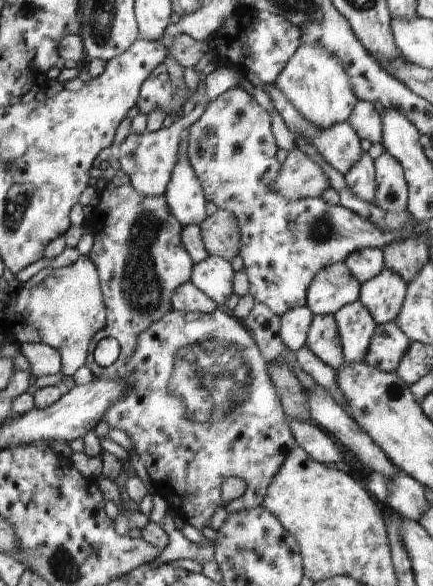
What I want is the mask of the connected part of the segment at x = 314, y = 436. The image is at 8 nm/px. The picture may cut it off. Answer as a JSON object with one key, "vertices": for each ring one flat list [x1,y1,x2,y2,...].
{"vertices":[[290,420,290,426,293,427,293,434,297,439,298,445,303,447,309,455,321,464,333,465,342,461,340,449,332,441,330,435,326,435,320,426,314,427,308,422]]}

